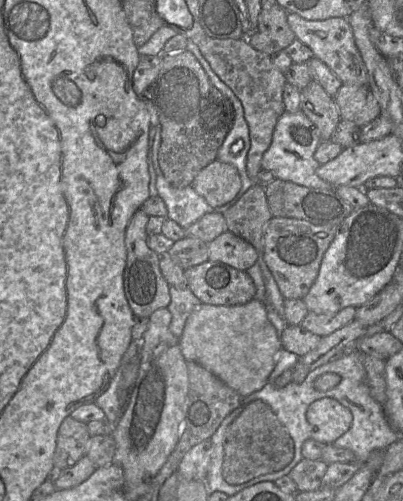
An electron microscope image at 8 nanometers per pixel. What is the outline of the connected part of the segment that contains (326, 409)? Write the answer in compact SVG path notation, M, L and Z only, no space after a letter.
M322 398L308 407L306 418L311 427L311 438L333 444L352 424L351 411L333 398Z

